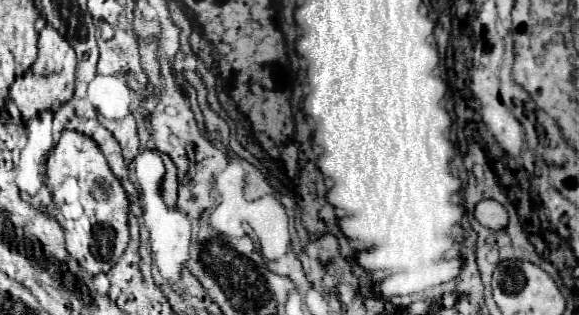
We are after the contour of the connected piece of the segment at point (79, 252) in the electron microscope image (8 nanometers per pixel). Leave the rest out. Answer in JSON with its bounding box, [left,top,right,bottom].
[47,131,129,275]

